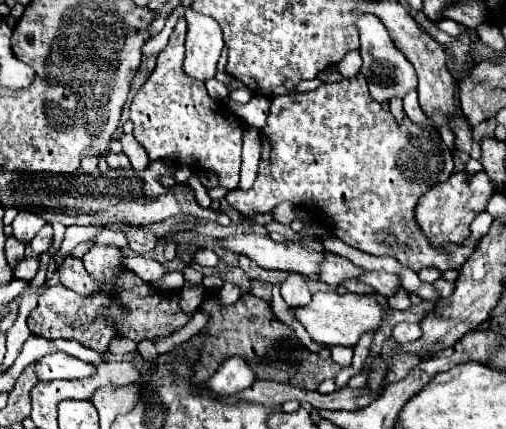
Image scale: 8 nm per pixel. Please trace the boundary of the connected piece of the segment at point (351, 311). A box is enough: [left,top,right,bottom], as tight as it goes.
[290,292,382,346]

